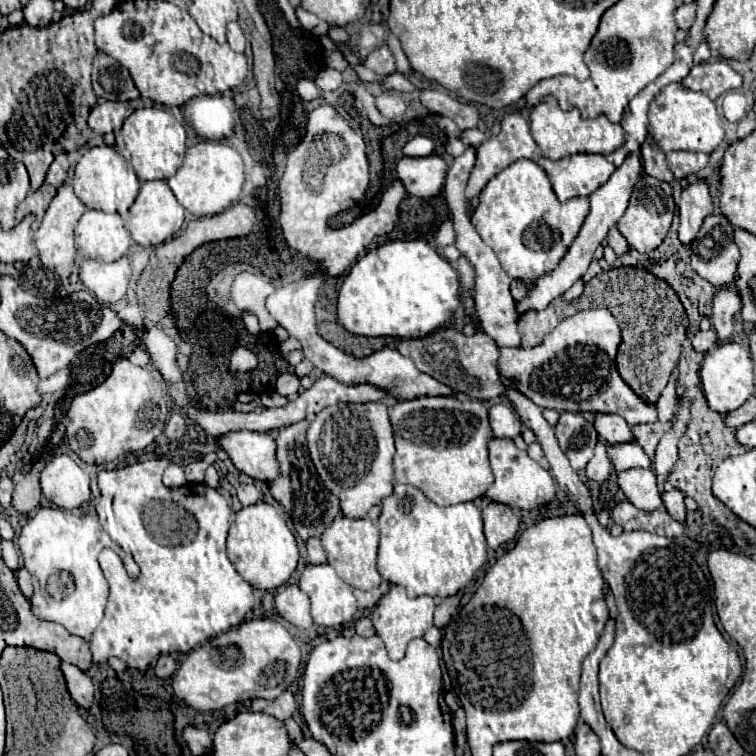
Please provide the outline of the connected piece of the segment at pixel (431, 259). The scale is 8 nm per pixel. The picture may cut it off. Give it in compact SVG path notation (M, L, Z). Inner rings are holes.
M395 240L369 250L349 270L337 300L337 318L351 334L423 338L447 324L461 302L459 276L428 242Z

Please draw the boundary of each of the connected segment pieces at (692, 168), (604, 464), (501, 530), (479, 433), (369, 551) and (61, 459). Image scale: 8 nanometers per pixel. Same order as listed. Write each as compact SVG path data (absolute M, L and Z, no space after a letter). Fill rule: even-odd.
M677 150L677 152L669 152L667 154L667 164L669 164L669 170L675 174L675 178L687 178L689 174L695 174L699 170L703 170L709 162L709 156L707 154L695 154L695 152L683 152L683 150Z
M597 442L595 446L595 456L591 458L591 462L587 464L587 478L589 480L595 480L595 482L605 482L611 474L611 460L607 456L607 450L605 450L605 444L603 442Z
M489 502L481 512L485 522L485 538L491 548L499 548L501 544L515 538L521 516L515 514L509 506L499 502Z
M421 396L413 400L397 400L389 408L389 420L393 424L397 448L393 458L397 482L417 486L437 506L461 504L485 496L495 476L489 464L489 442L493 440L493 430L487 418L487 406L481 400L459 400L455 396Z
M339 514L333 524L321 534L321 542L327 554L327 562L335 568L339 578L353 588L373 590L381 584L381 574L377 572L377 544L379 544L379 528L367 520L351 520Z
M67 454L55 456L41 472L43 496L63 510L79 508L89 500L89 474Z

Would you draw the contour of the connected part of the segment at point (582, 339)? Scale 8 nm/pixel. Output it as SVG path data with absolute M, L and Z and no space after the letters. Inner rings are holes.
M607 308L583 310L563 320L545 342L535 348L499 348L499 374L513 384L523 396L541 408L559 412L607 412L619 414L629 426L655 422L657 410L641 402L621 380L615 354L621 344L621 328Z

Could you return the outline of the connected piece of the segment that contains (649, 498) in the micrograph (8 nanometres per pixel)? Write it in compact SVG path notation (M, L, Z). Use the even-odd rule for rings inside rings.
M629 468L619 472L619 488L639 510L651 512L663 506L655 472L651 468Z

